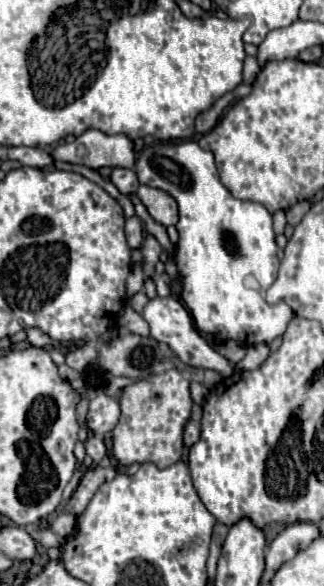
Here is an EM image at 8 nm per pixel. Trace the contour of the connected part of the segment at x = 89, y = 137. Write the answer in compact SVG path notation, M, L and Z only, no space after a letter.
M88 128L74 142L60 144L52 156L62 162L84 164L92 170L100 168L132 168L136 160L134 142L126 134L104 134Z

